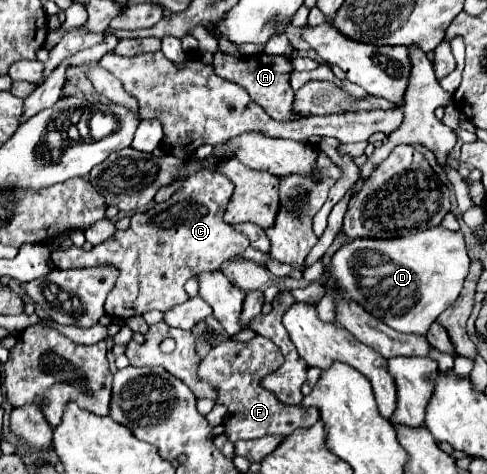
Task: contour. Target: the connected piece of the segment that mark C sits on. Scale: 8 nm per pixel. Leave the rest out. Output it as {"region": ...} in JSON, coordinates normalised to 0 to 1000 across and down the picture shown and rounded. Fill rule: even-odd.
{"region":[[[431,359],[402,363],[398,371],[382,376],[378,392],[349,414],[349,422],[316,430],[312,439],[296,447],[279,447],[267,460],[267,481],[263,485],[238,485],[230,502],[218,511],[193,519],[189,527],[172,527],[160,519],[144,519],[136,527],[111,527],[107,532],[107,553],[119,565],[136,561],[185,561],[193,557],[189,549],[222,549],[246,570],[246,582],[238,591],[234,612],[218,629],[218,662],[226,671],[271,671],[271,667],[292,667],[308,654],[329,654],[341,658],[361,641],[374,641],[386,633],[386,620],[378,616],[378,595],[415,574],[415,570],[448,570],[464,549],[497,536],[509,523],[509,502],[501,494],[476,489],[476,481],[456,464],[460,435],[476,414],[476,384],[468,384],[464,371]]]}

